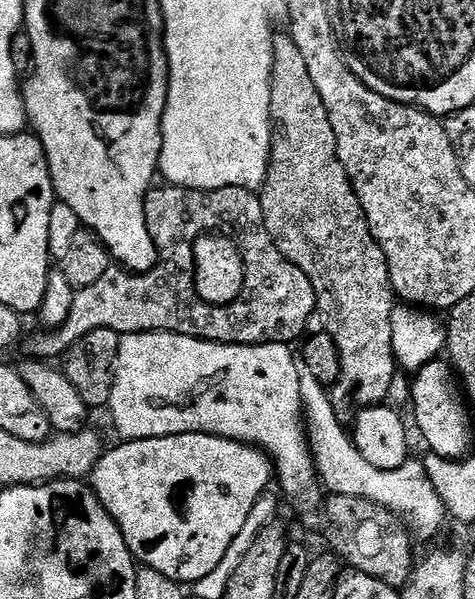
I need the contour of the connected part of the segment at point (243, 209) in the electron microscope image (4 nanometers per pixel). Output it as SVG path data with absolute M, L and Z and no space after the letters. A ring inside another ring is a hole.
M167 184L157 185L148 191L146 200L144 201L146 208L146 228L150 232L150 236L154 240L156 250L160 254L160 260L157 262L153 270L148 270L145 274L134 274L123 268L113 268L106 272L106 276L102 276L102 280L92 284L90 288L82 288L77 290L74 296L74 308L70 312L70 316L66 320L64 326L57 326L49 329L44 334L36 334L32 338L32 343L28 346L27 353L33 358L41 360L56 360L61 356L67 355L72 349L72 345L78 340L82 340L86 336L90 336L90 332L98 332L99 330L112 330L115 334L181 334L182 336L190 336L191 338L201 338L207 342L221 342L227 346L261 346L262 344L292 344L295 338L303 339L305 337L304 329L308 326L312 314L317 313L316 293L314 292L314 284L310 284L310 280L306 276L306 272L302 272L302 268L298 268L290 260L286 260L286 256L282 256L282 252L274 244L274 240L270 236L270 232L264 223L264 209L260 203L260 194L247 190L246 188L218 188L217 190L187 190L181 186L170 186ZM201 235L224 235L232 239L244 258L245 264L245 286L243 297L237 299L236 302L230 303L229 306L211 306L199 295L196 290L195 280L195 243Z

